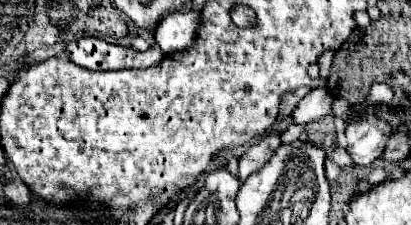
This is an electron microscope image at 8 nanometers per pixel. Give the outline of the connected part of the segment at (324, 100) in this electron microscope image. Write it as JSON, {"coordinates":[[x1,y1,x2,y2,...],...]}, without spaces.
{"coordinates":[[314,88,308,96,304,96,296,108,292,110,292,118,298,124,306,124,312,120,322,120,332,112,332,96,324,88]]}

